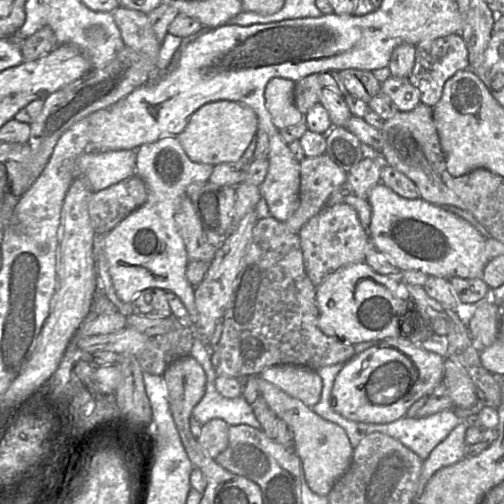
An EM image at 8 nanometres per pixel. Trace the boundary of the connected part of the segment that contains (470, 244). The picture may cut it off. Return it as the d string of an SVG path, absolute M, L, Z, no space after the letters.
M382 183L375 185L366 197L371 207L371 221L368 234L375 248L390 258L399 271L415 270L429 277L451 279L482 278L488 260L485 237L464 218L428 203L423 199L406 199Z

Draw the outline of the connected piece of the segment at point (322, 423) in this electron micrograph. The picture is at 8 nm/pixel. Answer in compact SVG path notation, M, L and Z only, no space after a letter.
M258 376L259 396L262 396L276 418L288 427L292 437L292 449L300 459L304 478L309 489L327 497L337 480L347 471L353 449L345 431L338 425L317 416L311 408Z

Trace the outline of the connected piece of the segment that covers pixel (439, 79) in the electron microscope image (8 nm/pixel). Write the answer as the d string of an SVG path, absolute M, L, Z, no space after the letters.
M451 34L415 46L415 63L408 80L418 89L420 103L433 108L441 98L446 81L468 67L468 52L461 35Z

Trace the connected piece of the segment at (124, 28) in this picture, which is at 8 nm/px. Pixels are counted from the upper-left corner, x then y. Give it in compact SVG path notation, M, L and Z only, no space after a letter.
M124 7L111 11L124 45L145 54L156 64L160 43L154 34L147 14Z

